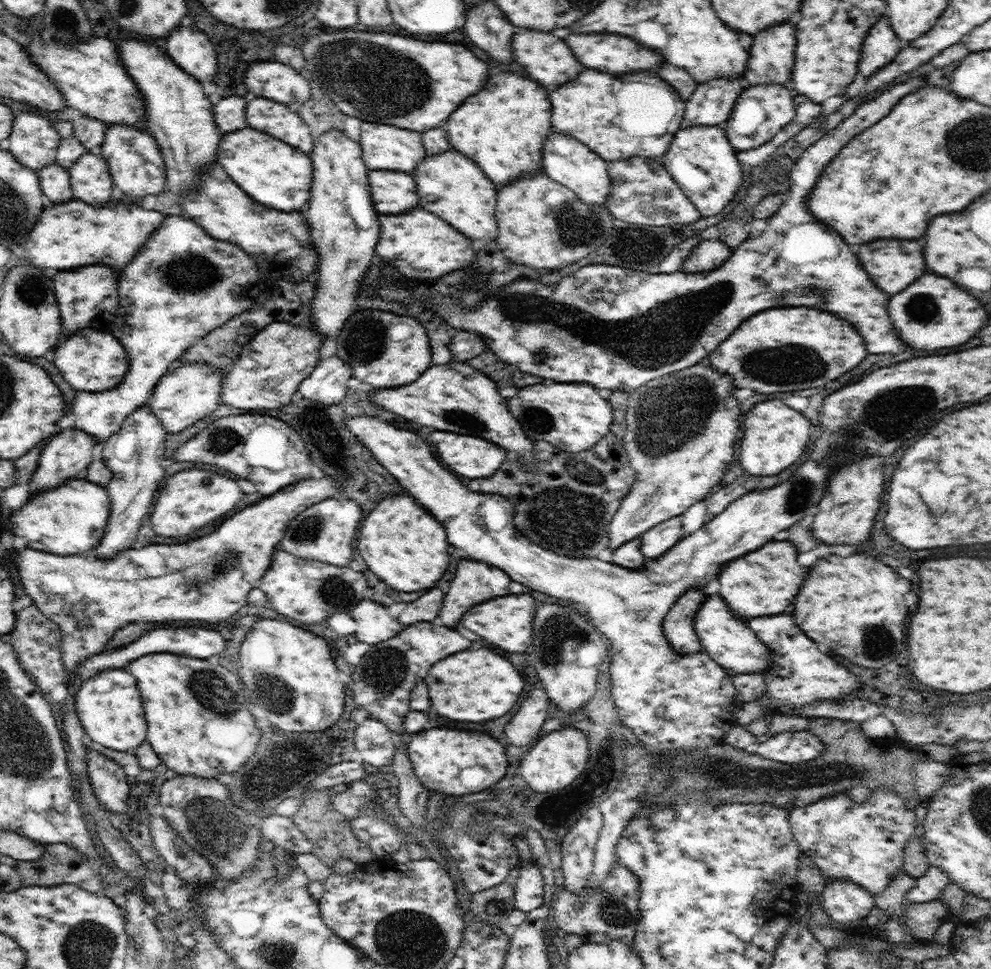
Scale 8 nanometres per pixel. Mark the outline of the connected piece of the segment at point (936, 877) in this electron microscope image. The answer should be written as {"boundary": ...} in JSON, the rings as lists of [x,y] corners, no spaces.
{"boundary":[[[929,865],[926,874],[915,879],[915,885],[908,892],[907,899],[912,904],[934,901],[950,883],[950,877],[941,868]]]}

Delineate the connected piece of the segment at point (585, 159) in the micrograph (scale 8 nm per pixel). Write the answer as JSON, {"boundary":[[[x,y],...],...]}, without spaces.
{"boundary":[[[554,131],[550,132],[550,136],[546,138],[543,148],[543,172],[548,174],[549,178],[572,190],[586,204],[605,204],[612,188],[608,175],[608,162],[602,160],[599,154],[596,154],[589,146],[578,142],[576,138]]]}

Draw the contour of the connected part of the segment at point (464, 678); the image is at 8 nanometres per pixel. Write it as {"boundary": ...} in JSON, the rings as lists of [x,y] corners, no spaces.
{"boundary":[[[488,648],[462,650],[436,662],[426,676],[426,684],[430,686],[430,700],[436,712],[462,722],[484,722],[504,716],[524,690],[524,680],[512,662]]]}

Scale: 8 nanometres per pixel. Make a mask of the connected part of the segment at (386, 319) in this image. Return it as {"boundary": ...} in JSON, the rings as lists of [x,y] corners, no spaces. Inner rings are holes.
{"boundary":[[[368,307],[366,310],[358,309],[346,319],[336,342],[336,355],[352,367],[352,377],[370,384],[372,388],[394,388],[410,384],[432,365],[432,349],[427,330],[410,316],[396,316],[385,310],[368,310]],[[399,323],[410,325],[413,332],[405,342],[396,342],[390,336],[390,328]]]}

